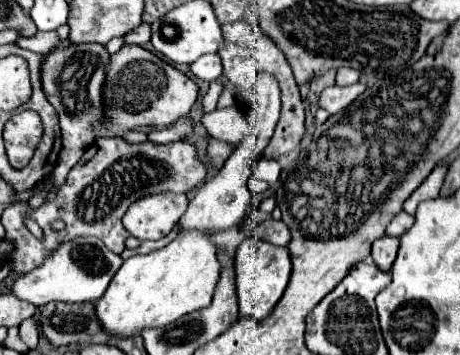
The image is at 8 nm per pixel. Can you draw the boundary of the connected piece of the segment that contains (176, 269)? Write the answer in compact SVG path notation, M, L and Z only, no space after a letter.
M179 233L163 249L151 251L147 255L135 255L135 257L129 257L127 261L123 261L121 269L115 273L115 277L109 283L103 297L95 301L97 319L103 327L103 331L111 337L117 337L117 339L127 339L127 337L139 335L143 329L169 325L169 323L177 321L179 317L211 303L213 289L219 281L219 271L221 271L221 265L217 261L217 247L209 241L209 235Z

